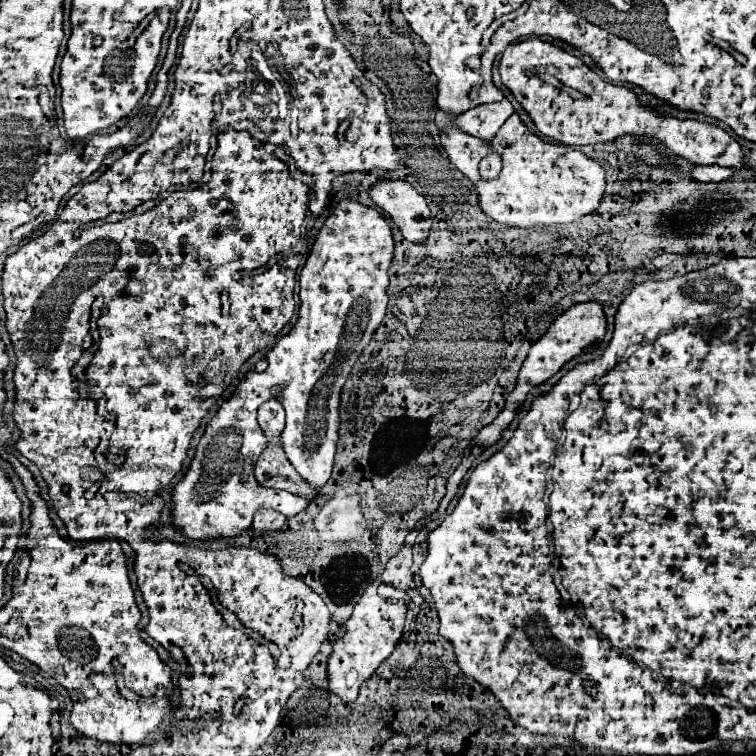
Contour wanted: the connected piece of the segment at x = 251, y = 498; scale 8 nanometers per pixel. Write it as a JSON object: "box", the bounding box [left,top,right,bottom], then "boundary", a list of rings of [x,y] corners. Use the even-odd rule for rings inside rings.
{"box":[174,201,392,539],"boundary":[[[342,201],[332,215],[322,225],[316,235],[314,247],[308,261],[300,273],[300,311],[298,321],[292,331],[282,337],[266,355],[268,369],[262,373],[250,371],[244,381],[240,381],[234,395],[218,409],[202,435],[196,455],[190,463],[184,479],[174,487],[174,525],[180,527],[190,539],[210,539],[210,537],[232,537],[242,533],[252,525],[252,517],[260,509],[274,509],[286,517],[300,513],[308,501],[288,491],[268,489],[258,485],[254,477],[254,465],[260,453],[268,445],[266,433],[256,421],[256,409],[276,397],[286,409],[286,427],[282,433],[282,447],[292,463],[292,467],[314,487],[320,489],[328,479],[334,463],[338,429],[340,429],[340,393],[350,377],[350,371],[360,357],[362,349],[370,343],[374,331],[380,327],[386,313],[386,287],[388,287],[388,267],[392,261],[392,231],[386,219],[372,207],[364,207],[356,201]]]}

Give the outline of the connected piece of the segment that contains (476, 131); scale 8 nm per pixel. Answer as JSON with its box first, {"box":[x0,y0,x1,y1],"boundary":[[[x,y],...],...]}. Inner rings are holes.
{"box":[436,99,514,141],"boundary":[[[504,99],[500,103],[492,103],[492,105],[478,105],[468,111],[462,111],[458,115],[438,109],[436,111],[436,127],[438,129],[458,127],[472,137],[490,141],[512,113],[514,113],[514,109],[508,99]]]}

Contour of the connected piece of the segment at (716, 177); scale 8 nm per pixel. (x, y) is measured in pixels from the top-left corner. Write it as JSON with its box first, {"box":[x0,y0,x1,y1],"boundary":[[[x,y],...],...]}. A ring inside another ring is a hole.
{"box":[692,165,736,183],"boundary":[[[706,165],[706,167],[696,167],[696,169],[692,171],[692,177],[694,177],[696,181],[704,181],[704,183],[708,183],[708,181],[716,181],[716,183],[720,183],[720,181],[730,179],[734,173],[736,173],[734,167]]]}

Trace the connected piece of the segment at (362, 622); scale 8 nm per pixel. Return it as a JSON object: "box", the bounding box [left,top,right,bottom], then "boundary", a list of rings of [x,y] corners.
{"box":[328,579,410,701],"boundary":[[[376,579],[360,597],[354,607],[352,617],[346,623],[346,635],[332,643],[332,655],[328,659],[328,685],[334,695],[344,701],[354,701],[358,697],[360,685],[370,679],[370,675],[378,669],[378,665],[396,649],[404,625],[406,625],[406,611],[410,601],[386,601],[378,595],[380,579]]]}

